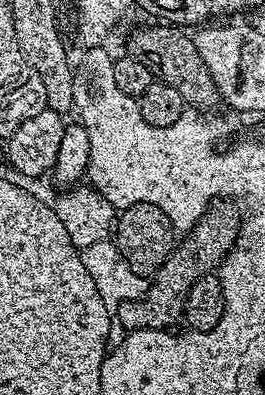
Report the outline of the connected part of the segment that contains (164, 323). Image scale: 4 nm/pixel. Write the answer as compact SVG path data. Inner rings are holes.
M208 209L203 219L184 237L187 239L176 245L162 268L155 271L143 296L126 303L124 310L127 311L117 318L124 331L165 330L174 327L174 322L183 318L190 288L199 277L212 273L235 244L236 223L227 219L225 211L215 209Z

